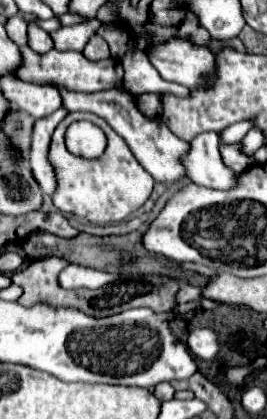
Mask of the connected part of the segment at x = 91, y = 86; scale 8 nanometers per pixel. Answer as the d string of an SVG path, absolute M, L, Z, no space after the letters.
M20 47L22 51L22 67L18 69L18 77L28 83L36 85L54 85L64 87L68 91L82 91L82 93L98 93L110 87L116 87L116 83L122 81L122 69L116 69L116 61L90 62L78 51L48 51L48 53L36 53L30 47Z

